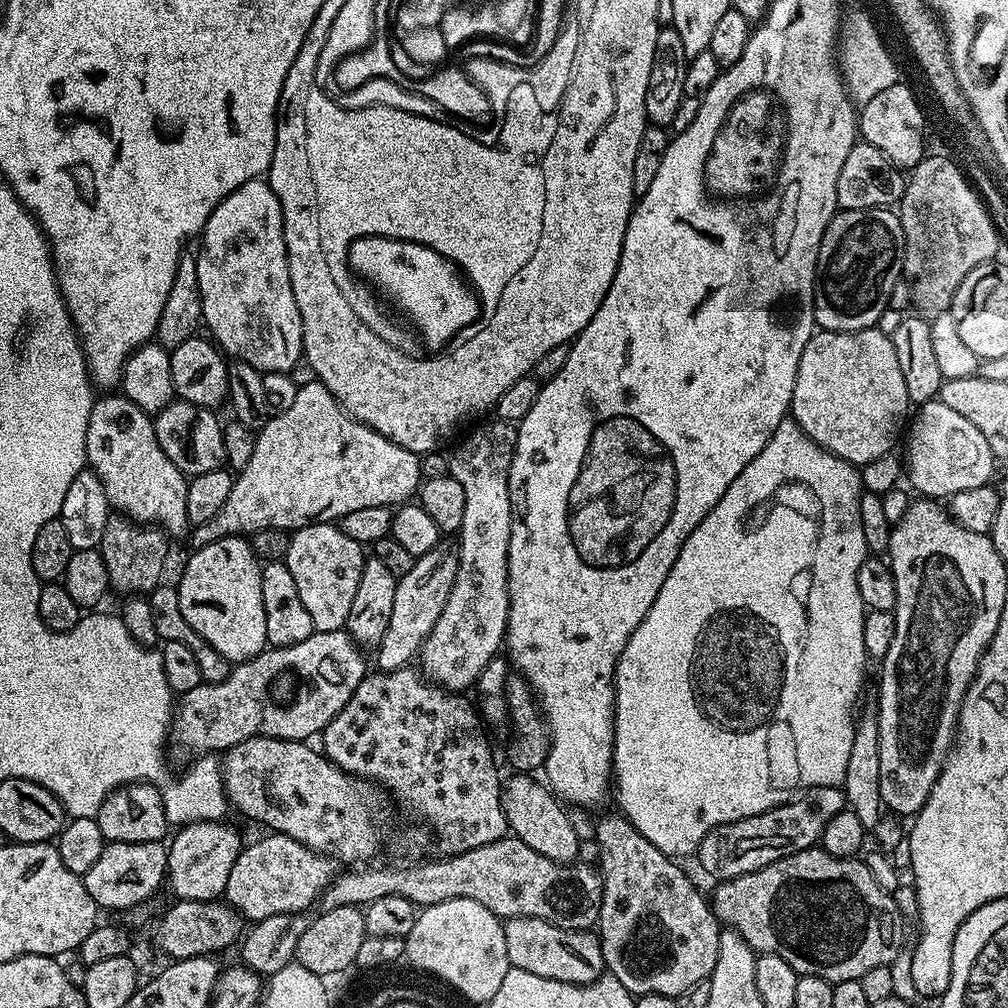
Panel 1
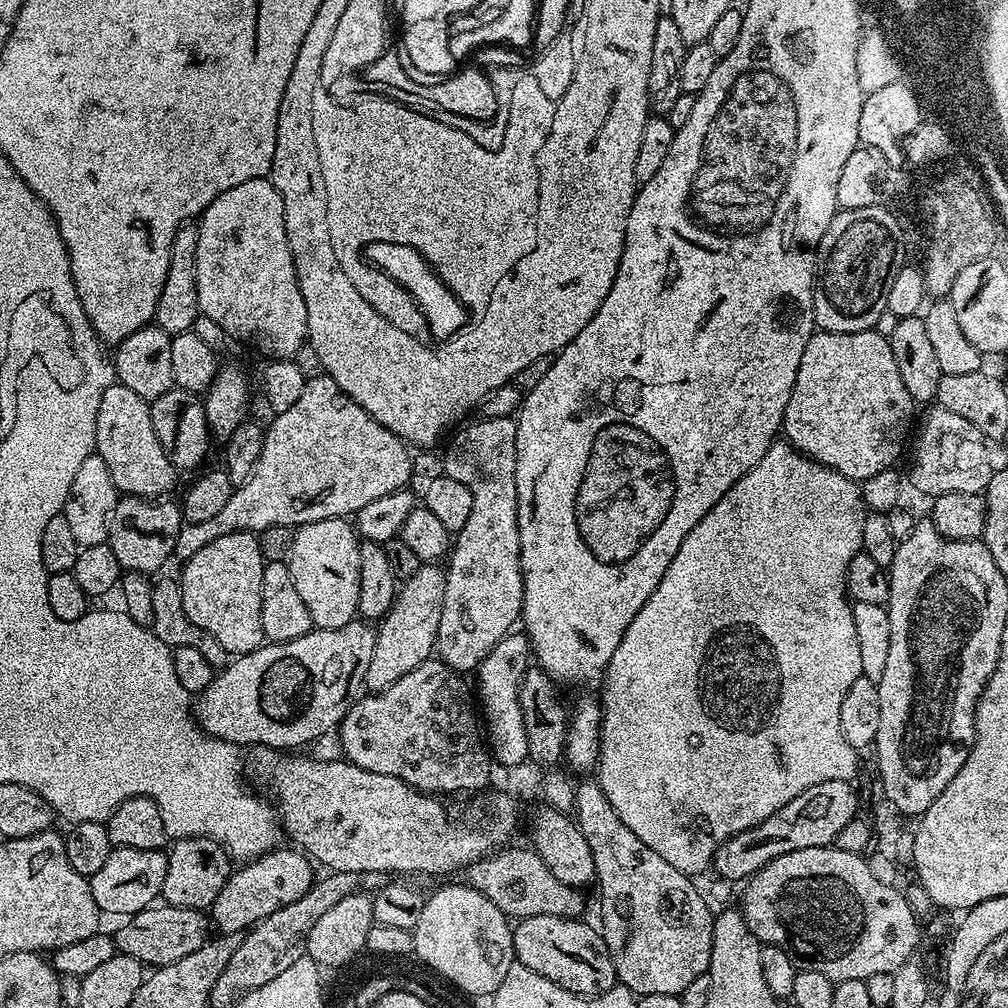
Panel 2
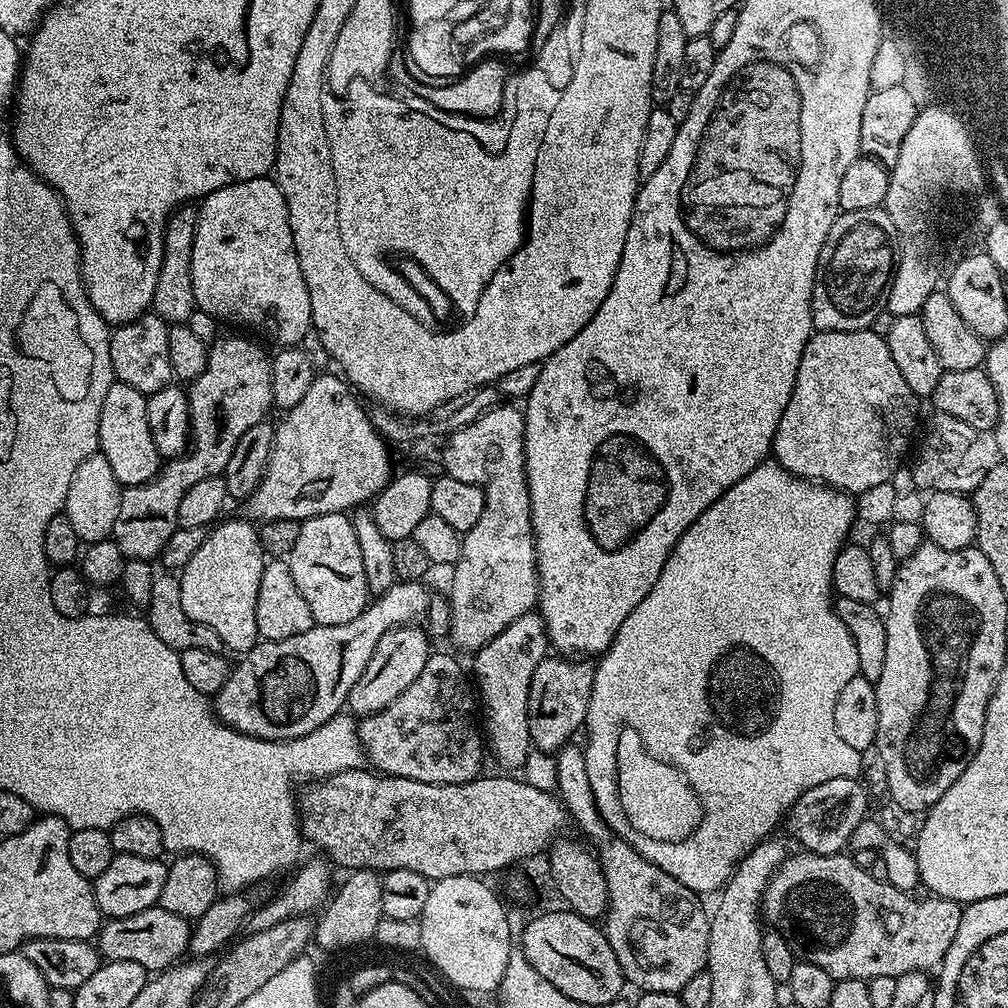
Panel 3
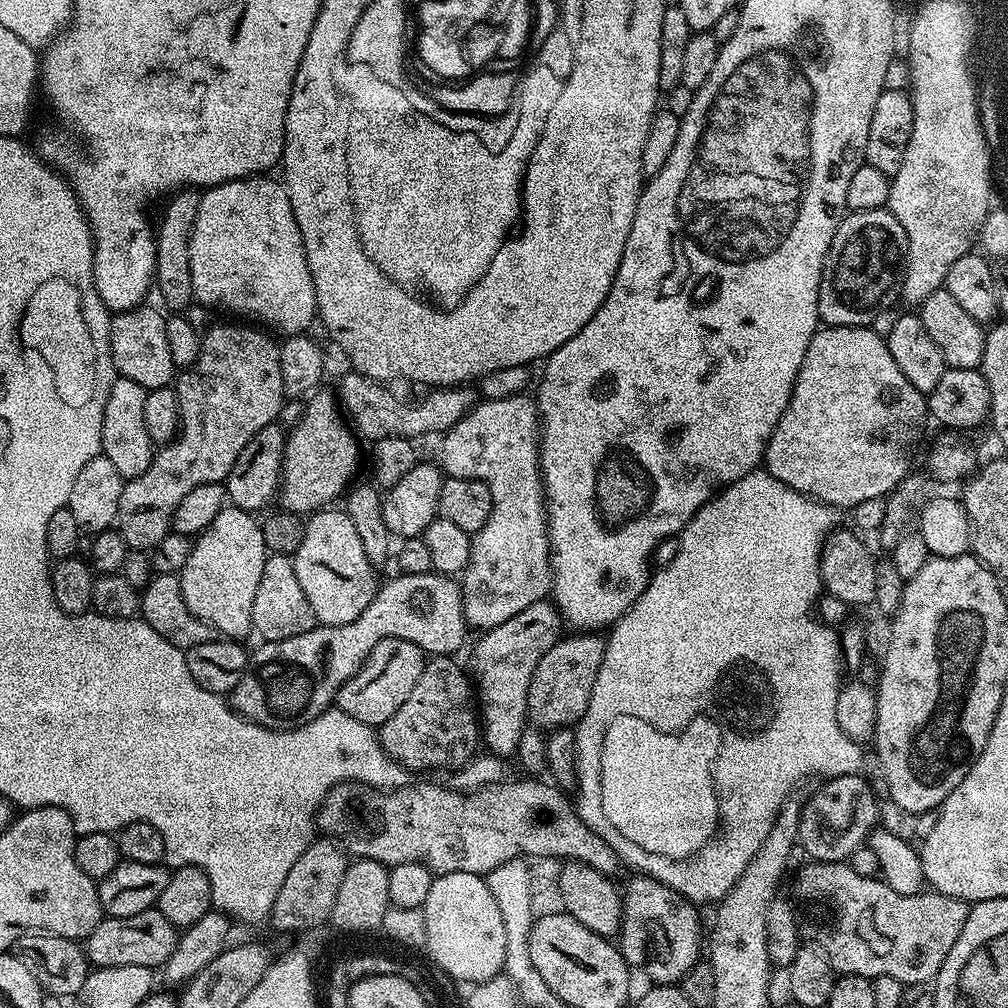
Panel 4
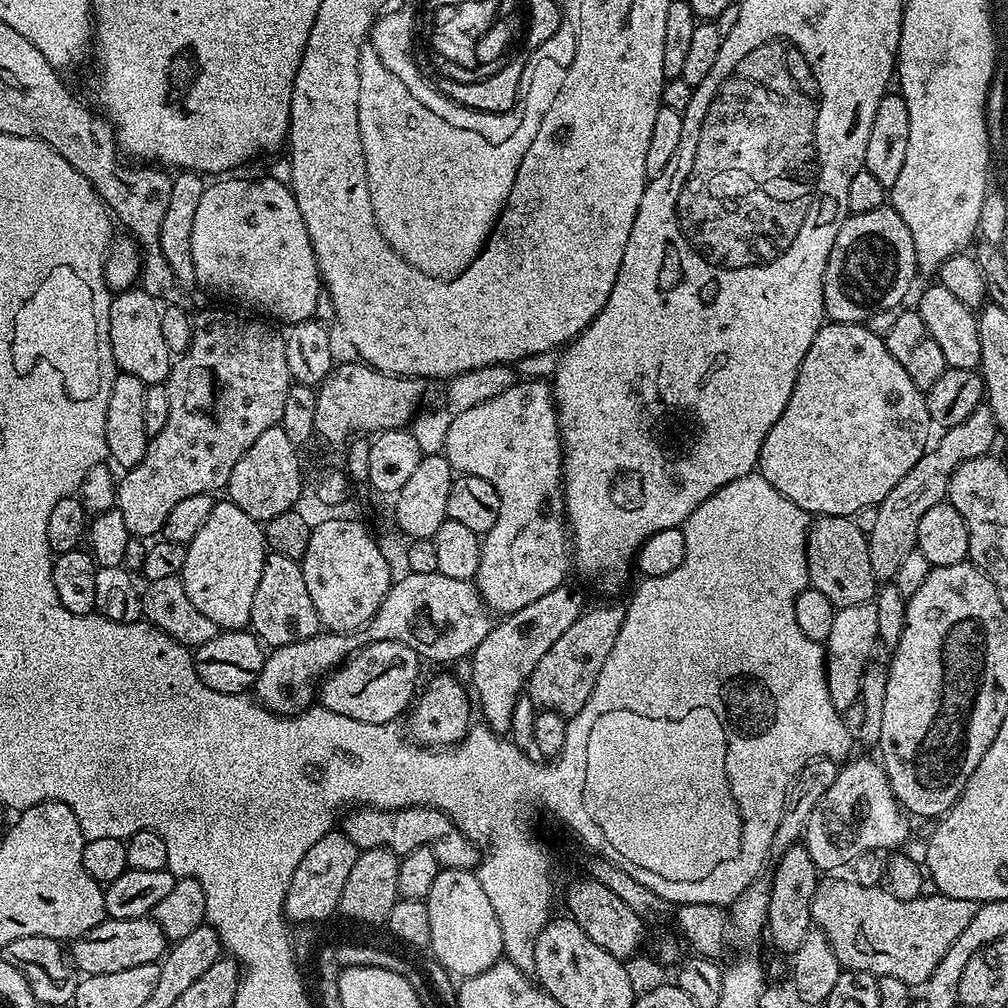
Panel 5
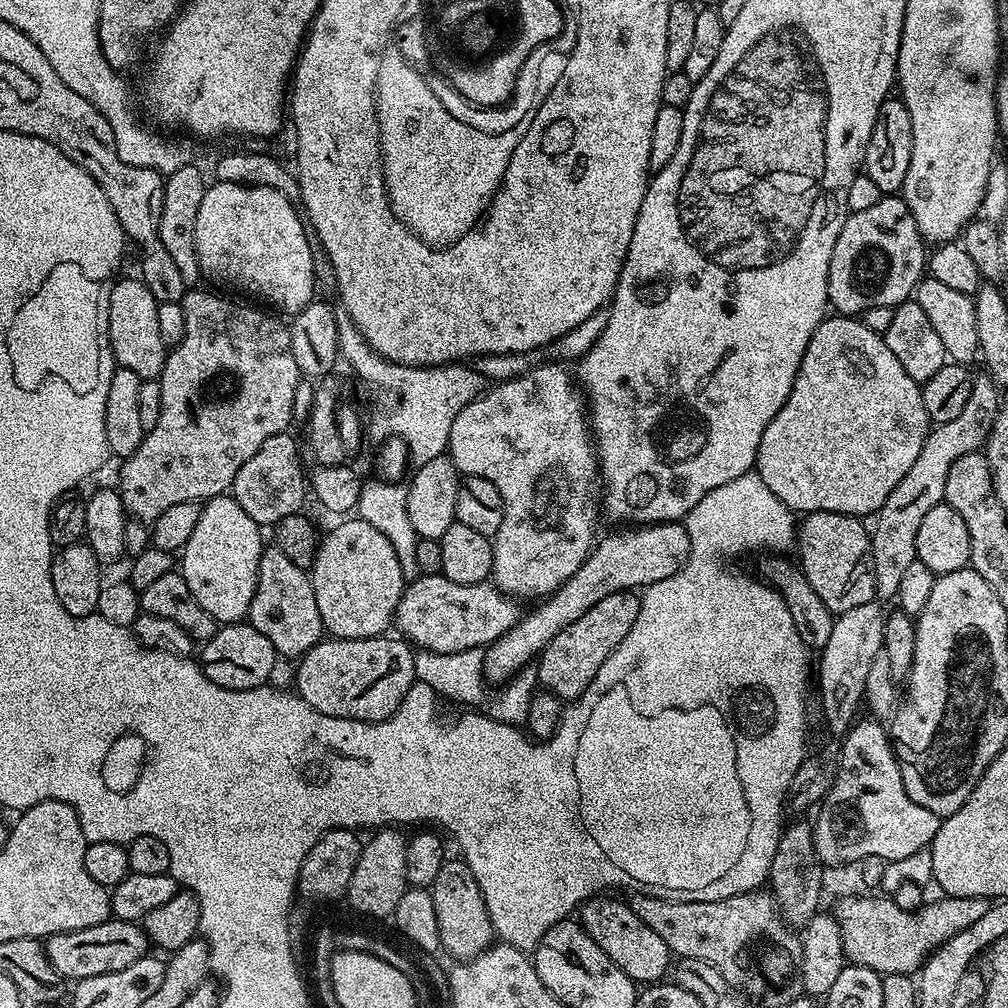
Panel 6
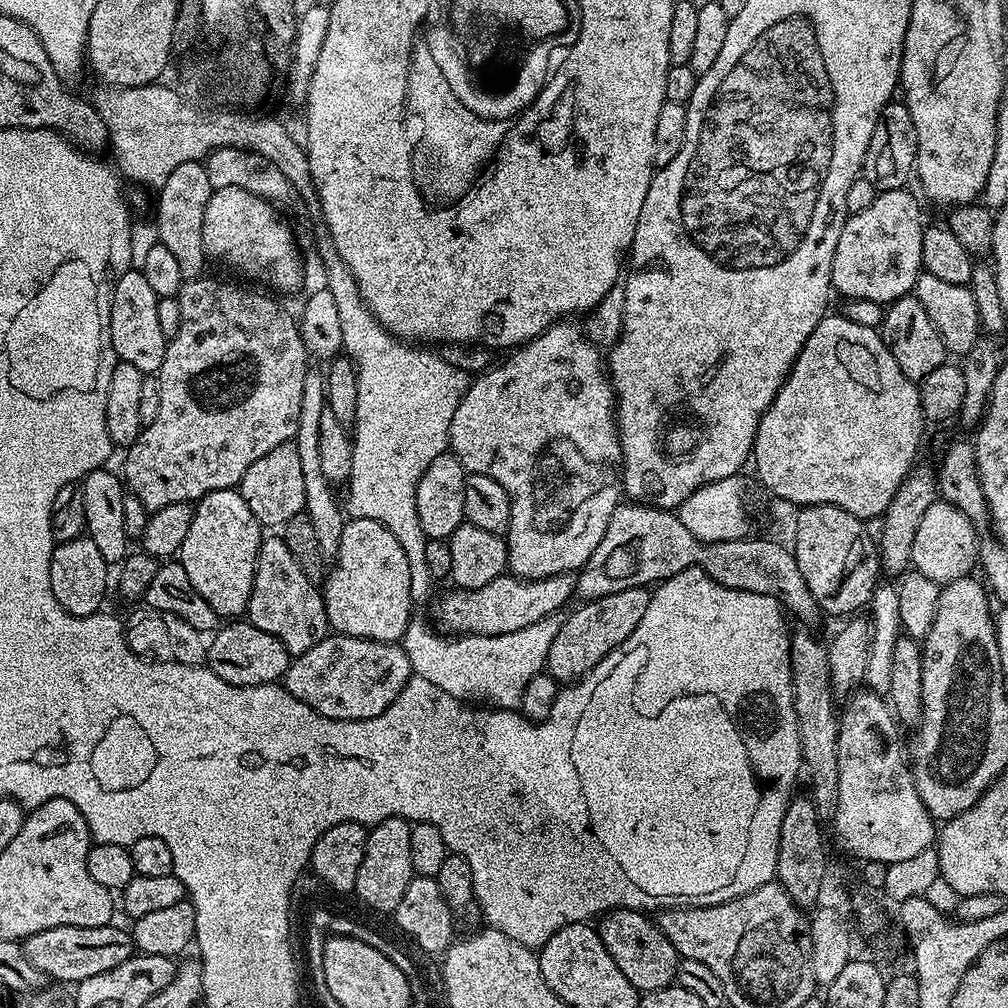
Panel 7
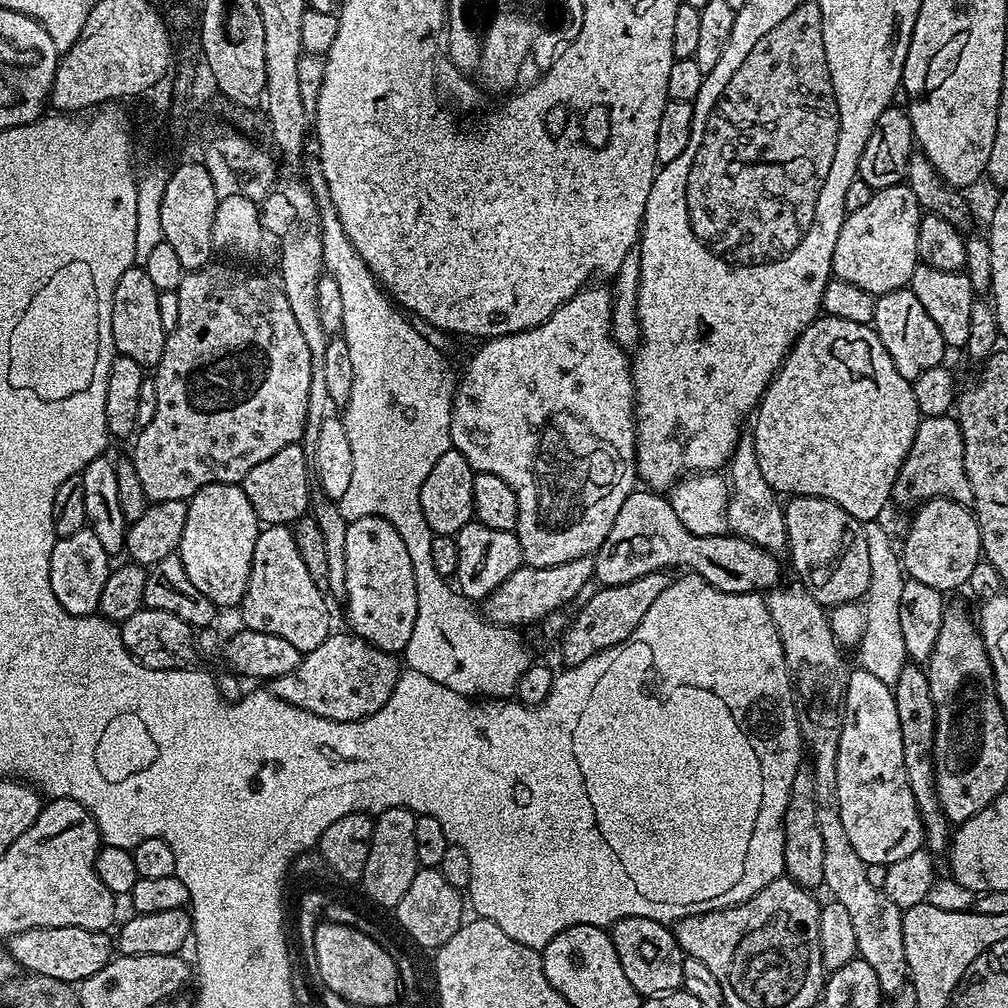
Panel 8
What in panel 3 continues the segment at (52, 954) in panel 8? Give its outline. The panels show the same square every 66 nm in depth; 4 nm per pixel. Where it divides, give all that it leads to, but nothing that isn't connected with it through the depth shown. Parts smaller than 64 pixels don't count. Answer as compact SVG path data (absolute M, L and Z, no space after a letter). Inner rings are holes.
M157 906L142 910L138 914L109 919L98 933L98 947L105 961L138 962L138 966L142 966L149 974L157 974L173 967L188 952L192 930L193 925L189 921L184 920L178 914L170 914L170 910Z

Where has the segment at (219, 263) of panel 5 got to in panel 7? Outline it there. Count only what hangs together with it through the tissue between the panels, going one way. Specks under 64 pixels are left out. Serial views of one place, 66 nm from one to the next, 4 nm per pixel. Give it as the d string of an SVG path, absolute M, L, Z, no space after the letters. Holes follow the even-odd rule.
M226 186L213 191L210 202L206 202L206 218L202 218L202 242L209 257L221 260L228 268L249 276L252 280L265 280L280 292L292 292L300 284L300 252L288 224L280 220L273 201L264 199L250 190L238 190L238 186Z

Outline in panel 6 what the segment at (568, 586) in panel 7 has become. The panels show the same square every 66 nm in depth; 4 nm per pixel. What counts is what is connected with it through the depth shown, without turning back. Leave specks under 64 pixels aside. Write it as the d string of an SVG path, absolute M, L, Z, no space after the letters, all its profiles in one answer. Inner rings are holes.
M421 574L405 587L396 607L394 628L405 641L425 652L454 654L471 648L483 649L516 625L516 604L513 597L492 582L459 584L450 582L450 578L442 574Z

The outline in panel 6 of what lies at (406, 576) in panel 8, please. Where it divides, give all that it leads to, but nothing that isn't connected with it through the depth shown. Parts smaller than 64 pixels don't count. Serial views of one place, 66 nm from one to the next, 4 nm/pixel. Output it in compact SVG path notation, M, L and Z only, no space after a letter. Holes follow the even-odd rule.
M359 518L339 522L325 536L323 533L310 569L325 633L337 640L365 640L387 633L406 587L398 554L394 554L390 538L382 530L374 530L370 522Z

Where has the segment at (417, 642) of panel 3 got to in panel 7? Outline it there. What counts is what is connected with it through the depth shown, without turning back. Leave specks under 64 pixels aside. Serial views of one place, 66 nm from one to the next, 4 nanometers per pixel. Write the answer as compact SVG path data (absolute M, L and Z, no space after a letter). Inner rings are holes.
M329 634L318 646L310 646L301 656L289 663L282 677L282 687L294 698L306 702L318 714L331 720L365 720L378 718L398 698L402 686L414 675L410 666L410 658L406 658L403 647L399 643L387 644L377 640L363 640L357 636Z

